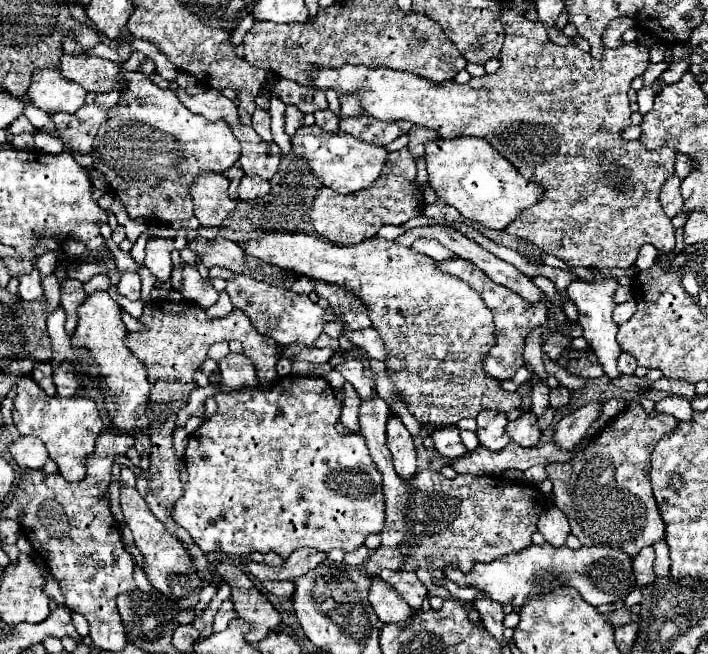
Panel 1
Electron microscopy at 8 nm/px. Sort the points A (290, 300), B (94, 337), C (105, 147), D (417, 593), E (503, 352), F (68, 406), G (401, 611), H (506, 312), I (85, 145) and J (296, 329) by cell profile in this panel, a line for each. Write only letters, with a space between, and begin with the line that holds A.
A J
B
C
D
E H
F
G
I

